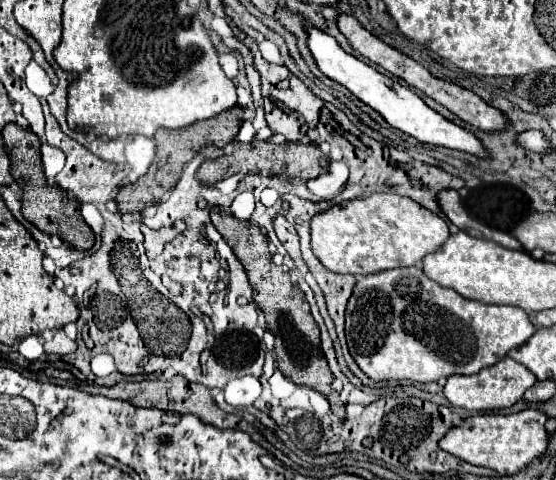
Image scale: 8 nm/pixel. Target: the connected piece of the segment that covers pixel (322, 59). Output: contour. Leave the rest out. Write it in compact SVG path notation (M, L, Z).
M303 21L303 29L307 33L307 49L313 55L319 71L323 75L327 75L329 79L333 79L335 83L343 85L359 101L363 101L365 105L375 109L391 127L415 137L421 143L431 143L431 145L439 145L439 147L447 147L447 149L457 149L457 151L471 153L471 155L475 155L479 159L489 159L487 149L481 145L481 141L477 141L477 137L473 133L469 133L463 127L447 121L443 115L439 115L437 111L427 107L411 89L407 89L407 87L403 87L403 85L399 85L395 81L393 81L393 87L391 87L391 79L389 77L381 75L377 69L369 67L367 63L359 61L357 57L345 53L331 35L327 35L321 29L317 29L309 21Z

